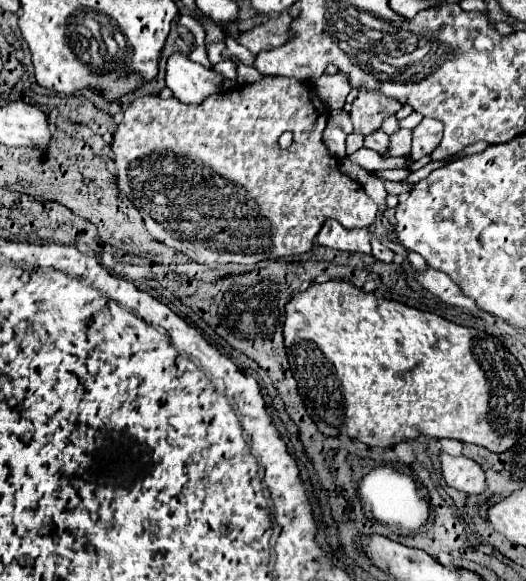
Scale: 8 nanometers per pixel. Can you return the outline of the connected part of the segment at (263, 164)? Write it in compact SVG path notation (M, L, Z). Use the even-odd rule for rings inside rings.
M264 77L262 81L252 83L252 85L240 85L240 87L236 87L232 91L210 95L198 105L182 103L176 97L162 99L158 95L146 95L146 97L140 97L140 99L136 99L134 103L130 103L126 107L124 117L118 123L116 133L112 135L110 149L114 153L116 187L140 211L148 233L156 241L160 241L160 243L176 249L176 251L182 251L192 261L204 263L208 267L216 267L218 263L252 265L252 263L258 263L258 261L264 261L264 259L300 255L300 253L306 253L306 251L310 251L314 247L314 237L318 235L318 229L322 227L322 223L326 219L336 219L346 229L356 229L356 227L370 227L374 223L374 219L376 219L376 213L378 213L378 205L364 193L362 185L358 181L350 179L348 175L344 175L340 171L340 159L328 153L328 149L326 149L326 145L322 141L322 133L326 129L326 121L328 121L328 107L322 101L318 101L316 91L310 85L306 85L306 83L298 83L294 79L284 79L284 77ZM284 131L292 131L294 133L294 141L292 141L292 145L288 149L280 149L278 147L278 137Z

